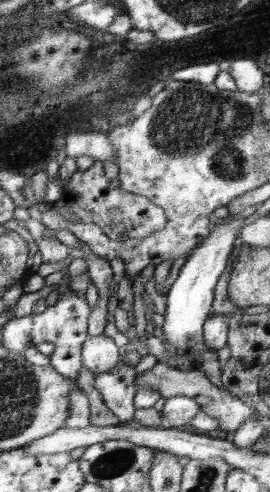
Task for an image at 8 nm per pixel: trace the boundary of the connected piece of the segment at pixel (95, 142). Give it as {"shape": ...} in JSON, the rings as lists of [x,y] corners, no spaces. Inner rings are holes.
{"shape":[[[73,129],[65,138],[65,153],[67,156],[77,159],[81,155],[87,155],[94,161],[114,161],[116,155],[112,150],[108,132],[78,131]]]}

